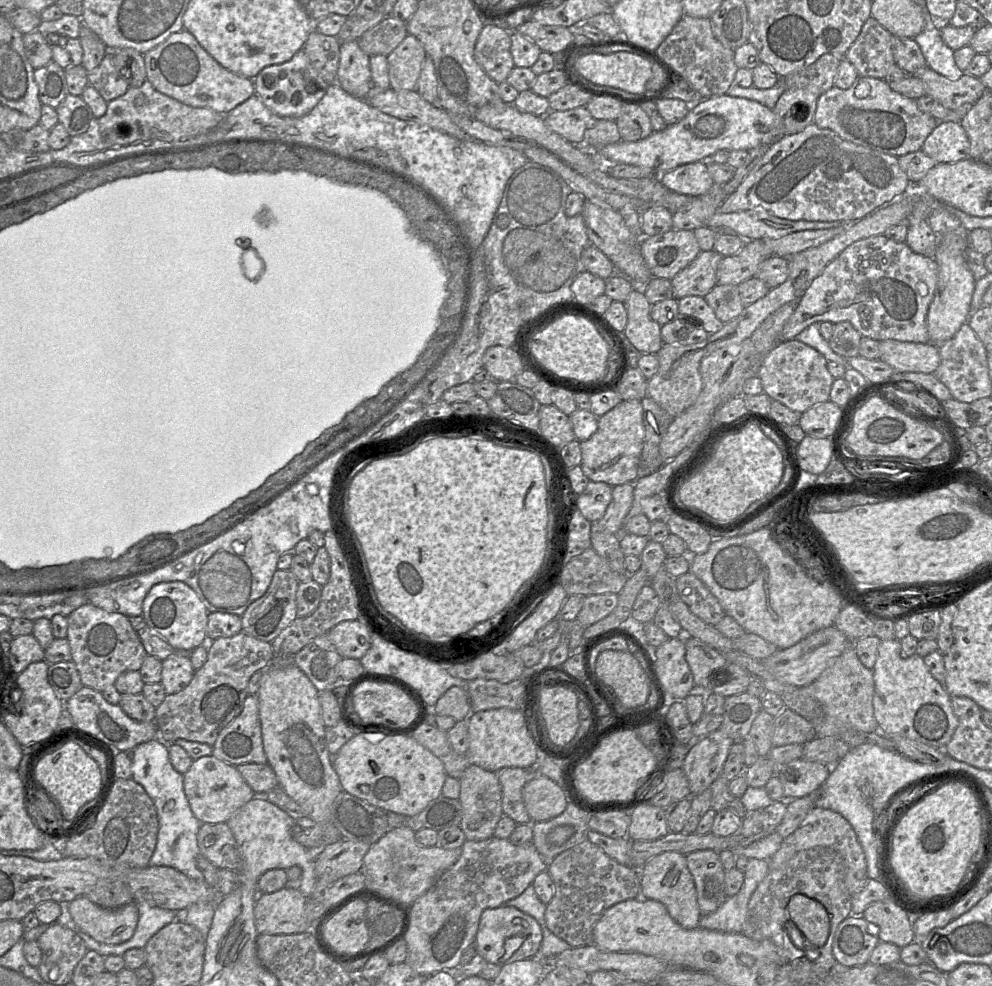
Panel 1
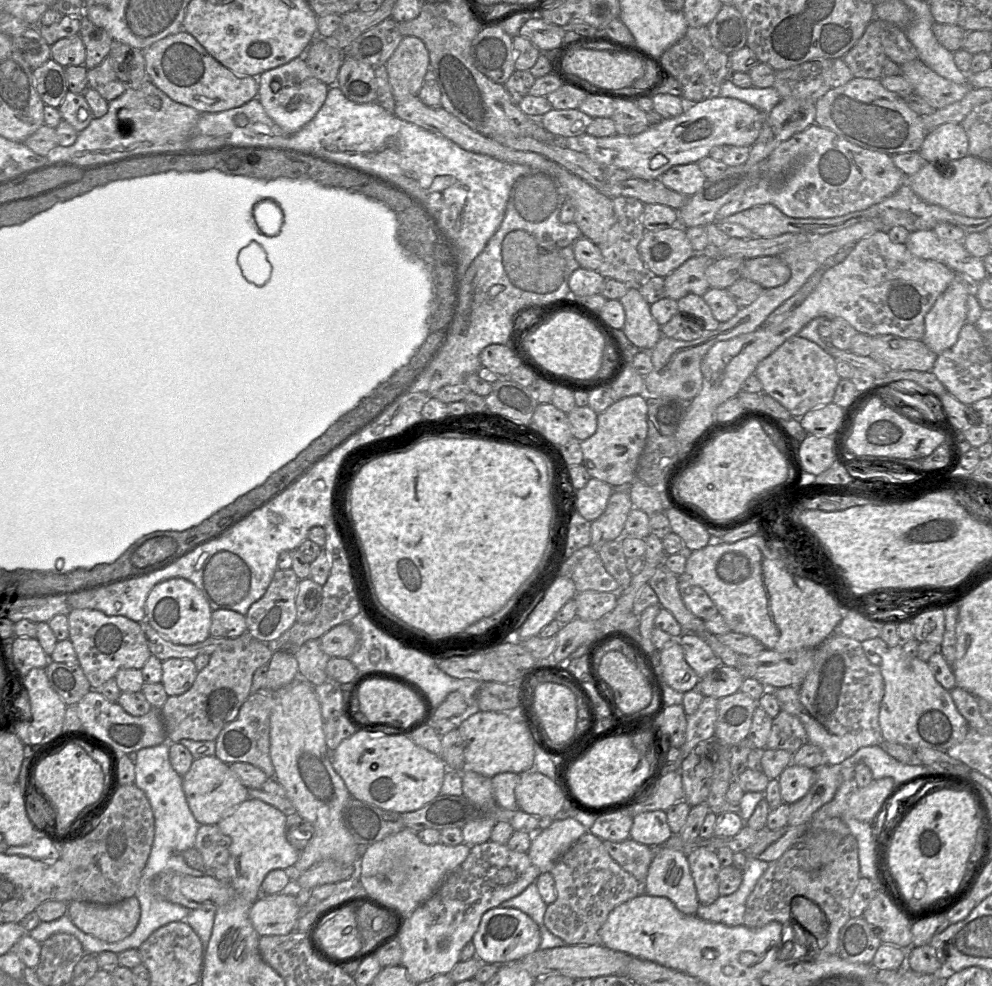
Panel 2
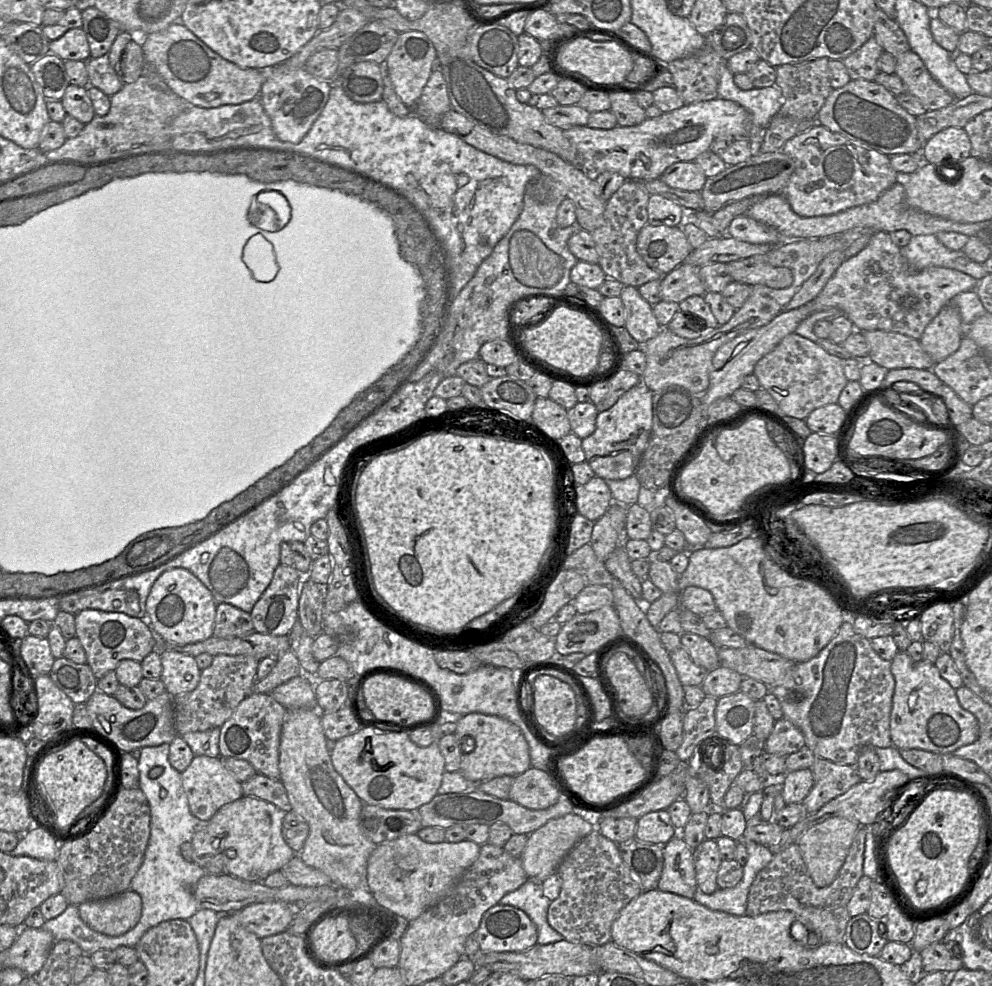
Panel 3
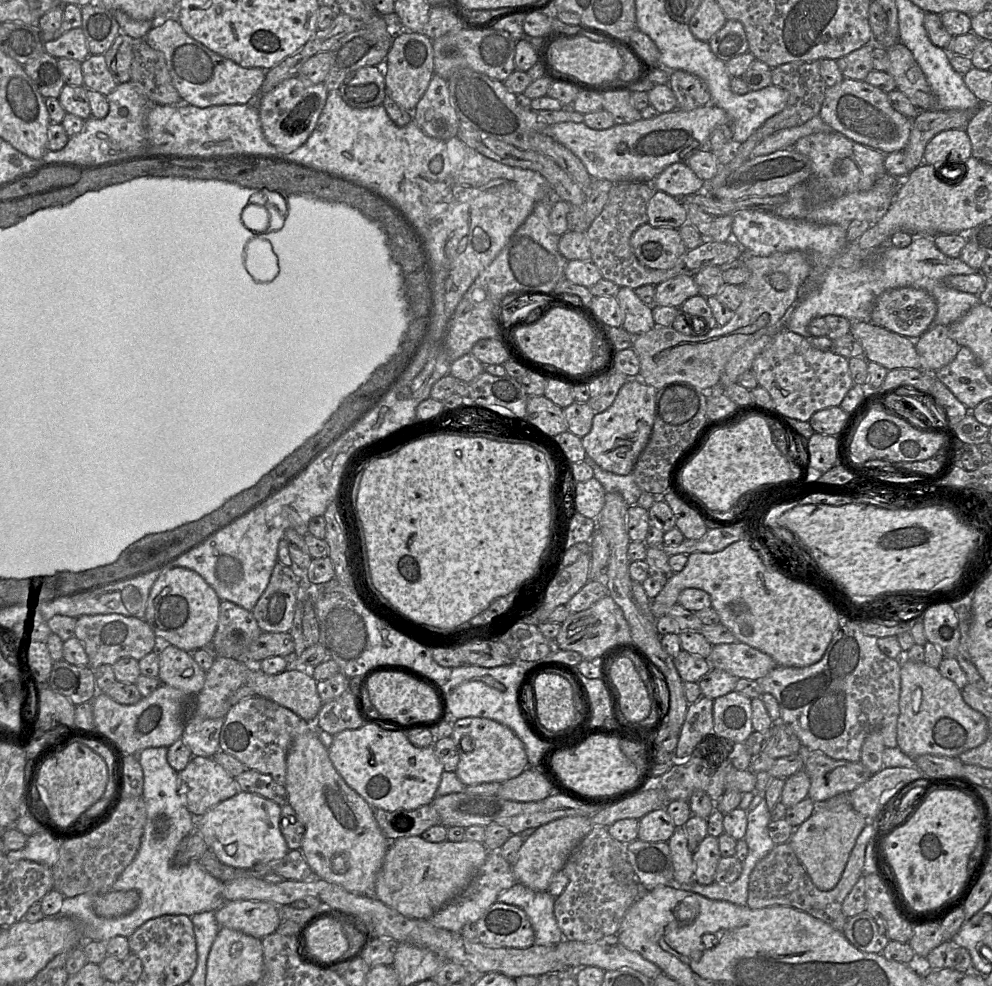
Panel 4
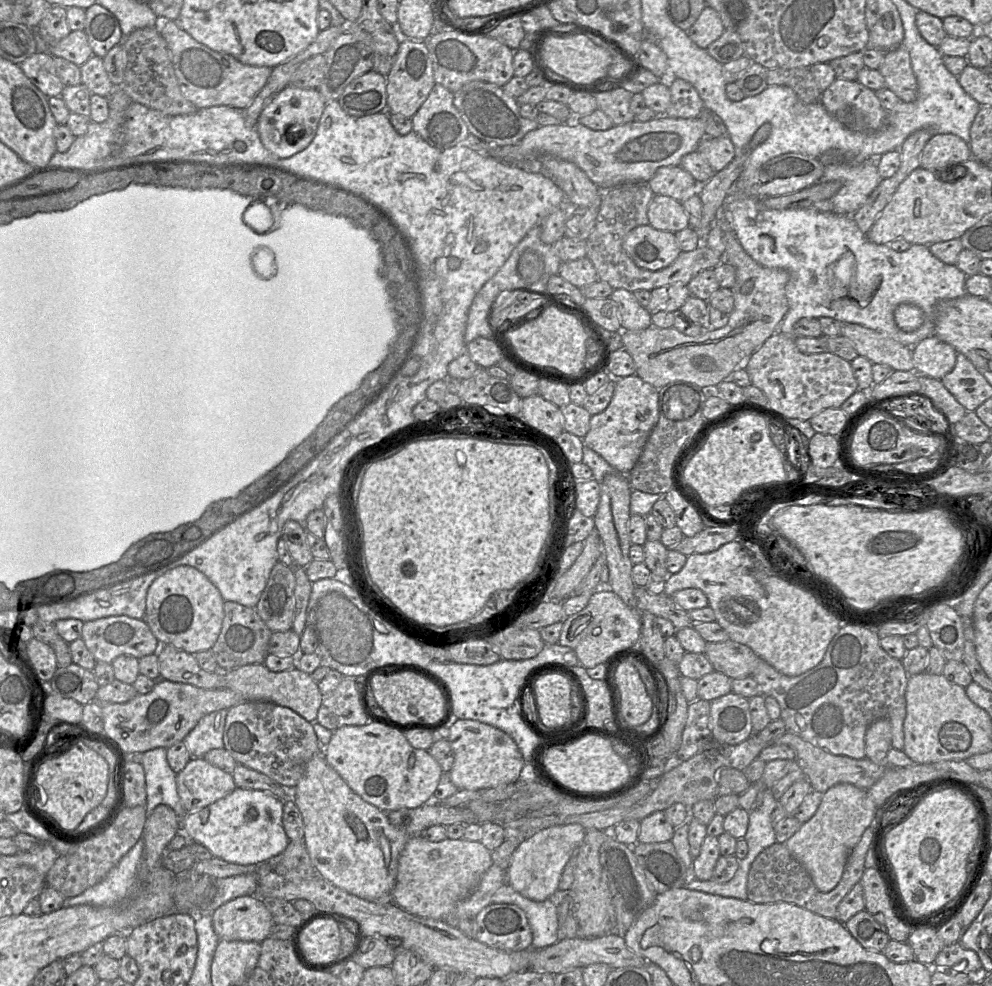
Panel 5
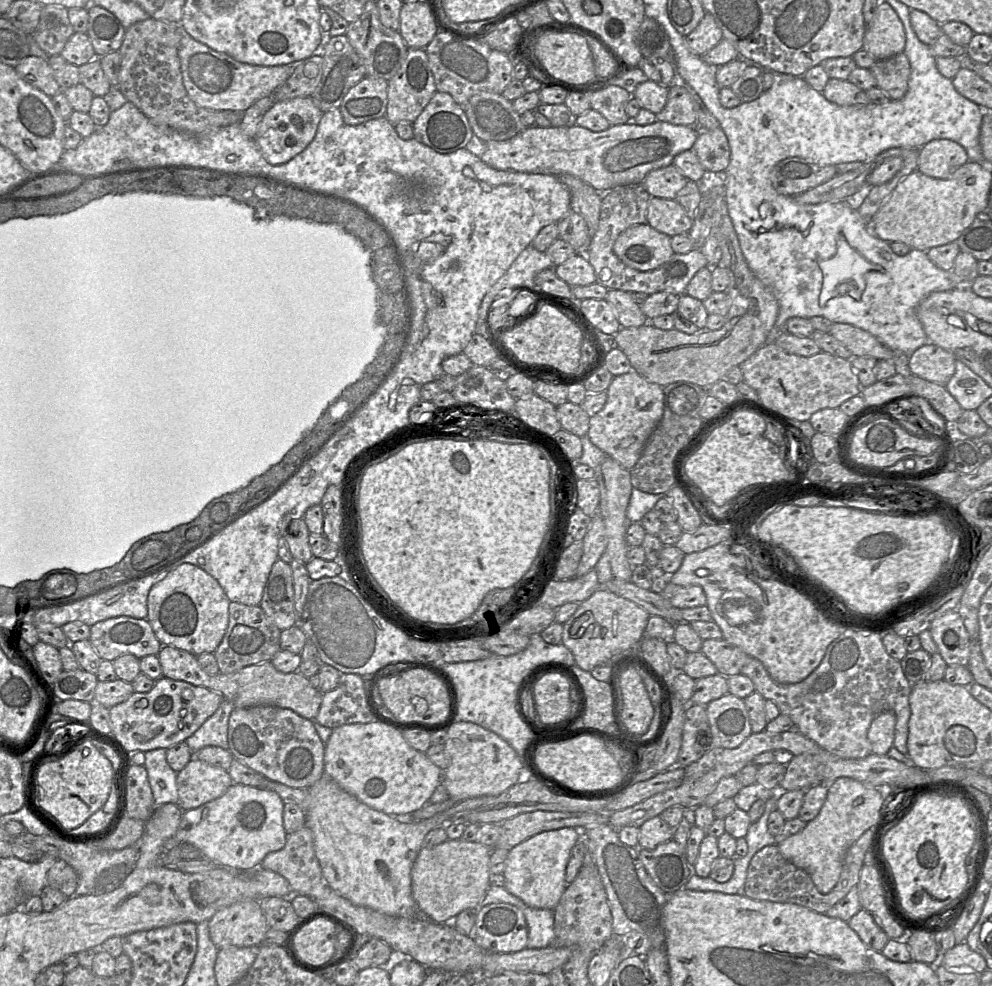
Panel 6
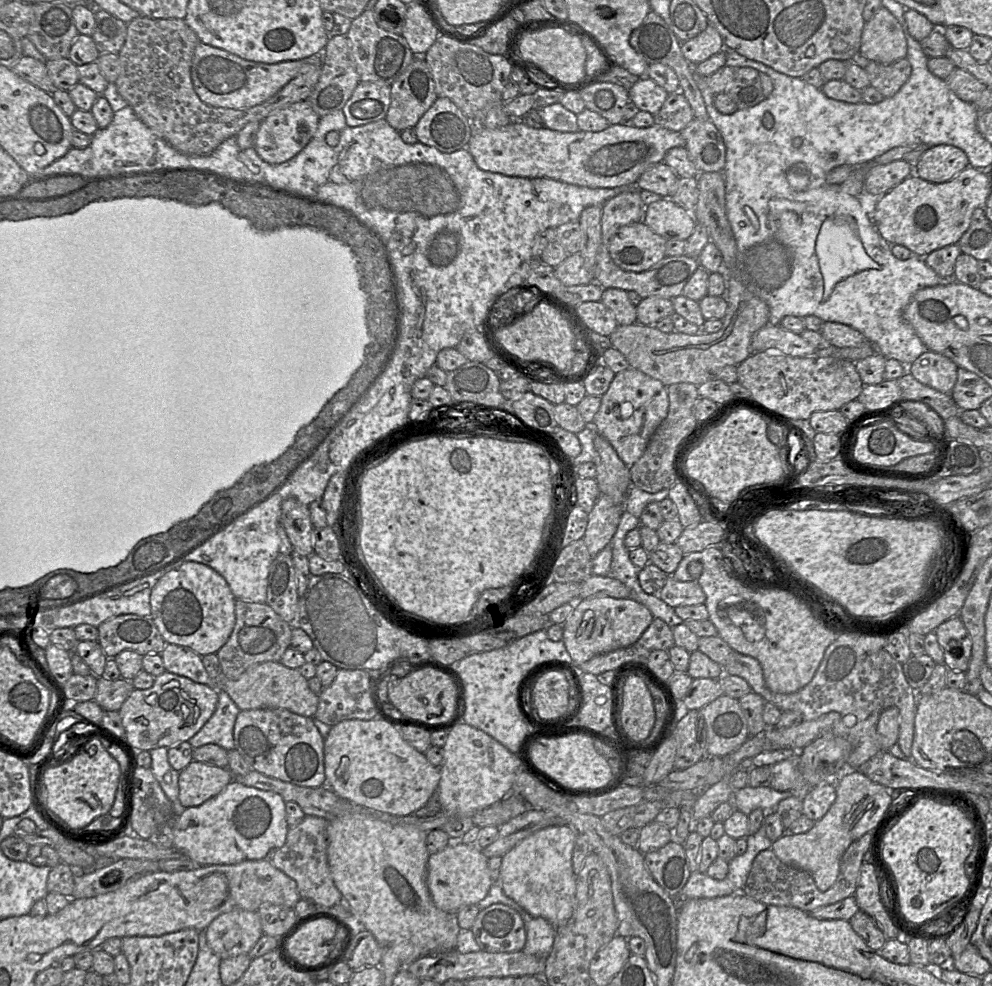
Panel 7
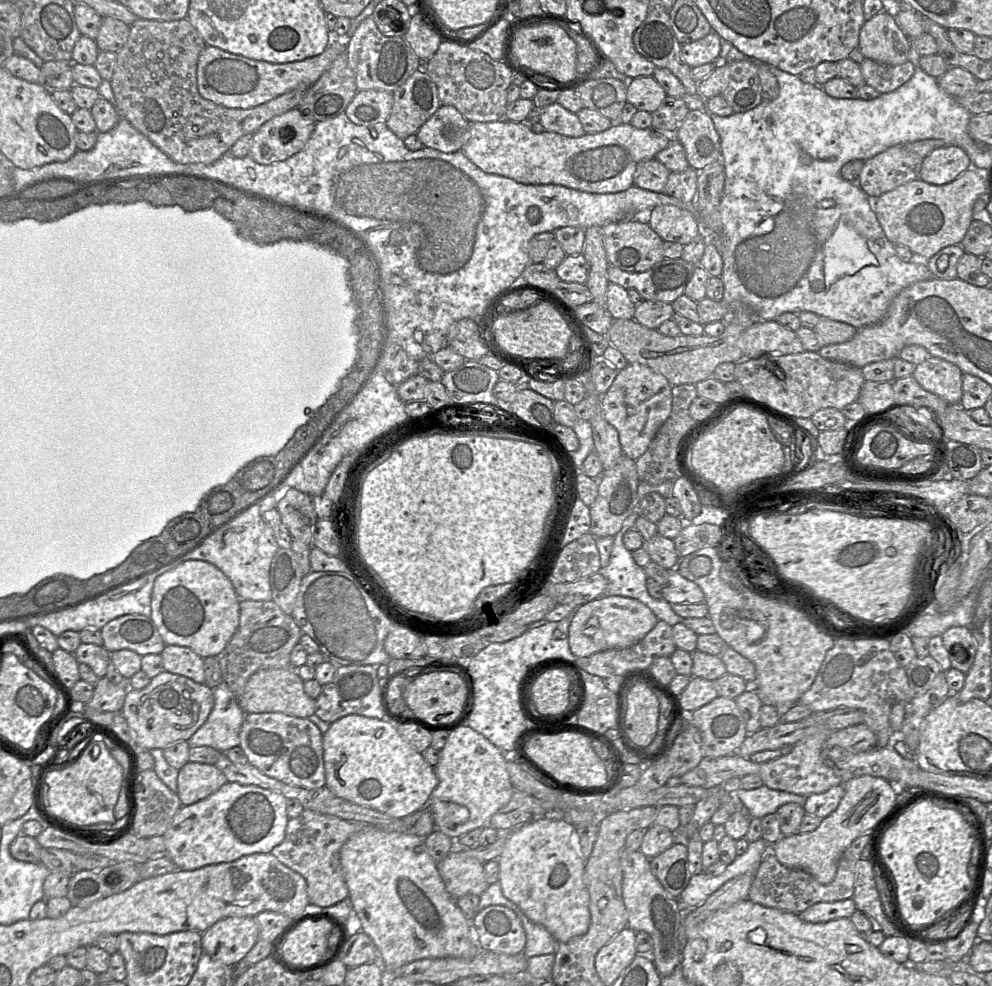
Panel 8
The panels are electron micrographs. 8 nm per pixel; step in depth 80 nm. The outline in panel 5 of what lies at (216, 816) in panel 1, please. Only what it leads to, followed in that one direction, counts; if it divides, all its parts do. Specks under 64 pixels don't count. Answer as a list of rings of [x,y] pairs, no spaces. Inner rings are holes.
[[[192,757],[177,774],[177,790],[187,813],[203,809],[236,789],[232,774],[211,765],[203,757]]]

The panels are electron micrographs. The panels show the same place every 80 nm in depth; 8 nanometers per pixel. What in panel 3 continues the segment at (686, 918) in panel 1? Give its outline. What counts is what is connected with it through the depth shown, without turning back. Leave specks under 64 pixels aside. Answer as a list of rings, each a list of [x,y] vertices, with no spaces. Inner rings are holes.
[[[681,837],[663,846],[664,865],[657,889],[689,899],[697,890],[693,851]]]

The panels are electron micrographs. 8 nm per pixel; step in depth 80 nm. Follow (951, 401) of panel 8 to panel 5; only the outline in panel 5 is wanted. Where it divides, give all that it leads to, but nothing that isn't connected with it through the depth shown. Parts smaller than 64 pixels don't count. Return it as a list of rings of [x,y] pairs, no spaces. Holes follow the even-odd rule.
[[[933,335],[912,347],[914,370],[920,375],[941,380],[954,368],[957,354],[953,346]]]

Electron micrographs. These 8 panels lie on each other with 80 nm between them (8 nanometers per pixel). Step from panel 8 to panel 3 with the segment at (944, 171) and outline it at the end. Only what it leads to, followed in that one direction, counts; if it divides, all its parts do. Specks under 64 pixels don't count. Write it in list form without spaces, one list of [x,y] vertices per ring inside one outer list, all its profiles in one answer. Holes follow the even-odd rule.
[[[949,127],[932,136],[923,146],[921,157],[924,163],[939,167],[942,163],[949,166],[959,164],[971,155],[971,142],[964,128]]]

